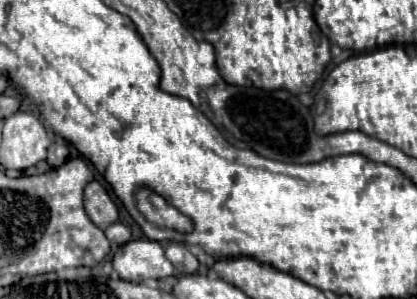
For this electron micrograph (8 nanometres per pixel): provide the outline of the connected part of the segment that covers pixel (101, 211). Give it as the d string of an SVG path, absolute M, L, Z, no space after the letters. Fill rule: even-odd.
M91 181L85 187L85 213L99 229L107 229L117 221L117 207L99 181Z

